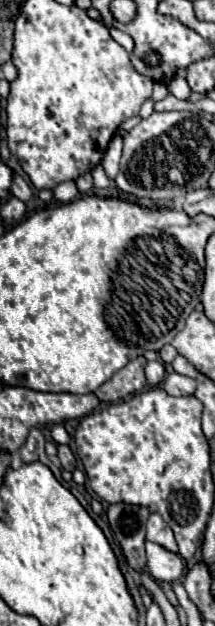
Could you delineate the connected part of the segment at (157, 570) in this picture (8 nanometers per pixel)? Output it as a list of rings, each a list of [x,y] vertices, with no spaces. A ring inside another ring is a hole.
[[[145,542],[145,550],[147,550],[147,570],[155,580],[175,582],[183,576],[185,562],[179,554],[173,554],[161,548],[161,544],[153,542]]]

